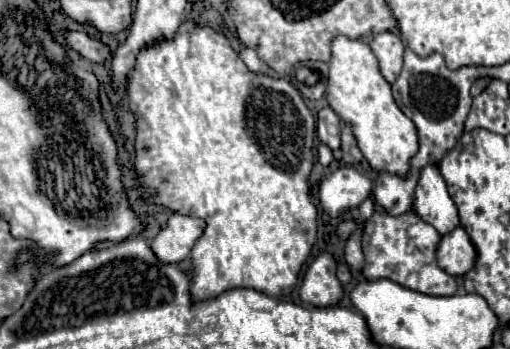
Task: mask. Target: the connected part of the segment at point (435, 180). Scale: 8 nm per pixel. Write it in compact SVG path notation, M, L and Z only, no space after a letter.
M428 165L422 169L418 187L416 187L416 201L414 211L430 225L436 227L440 235L450 233L452 229L460 227L458 209L448 195L446 183L436 165Z

